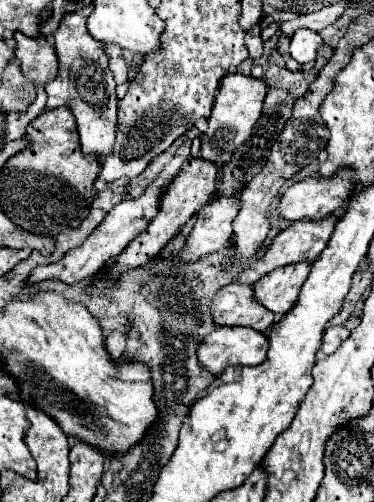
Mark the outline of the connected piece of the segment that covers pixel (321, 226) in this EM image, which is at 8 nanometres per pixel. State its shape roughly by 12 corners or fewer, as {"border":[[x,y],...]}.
{"border":[[337,216],[297,220],[239,274],[253,284],[275,268],[315,260]]}

